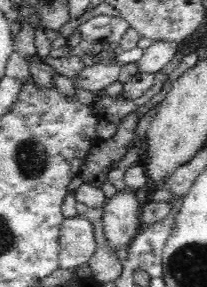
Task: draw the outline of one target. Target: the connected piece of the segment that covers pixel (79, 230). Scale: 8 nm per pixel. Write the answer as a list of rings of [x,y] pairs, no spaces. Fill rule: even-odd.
[[[79,215],[64,218],[60,225],[59,241],[59,269],[74,269],[88,262],[97,247],[93,224]]]

